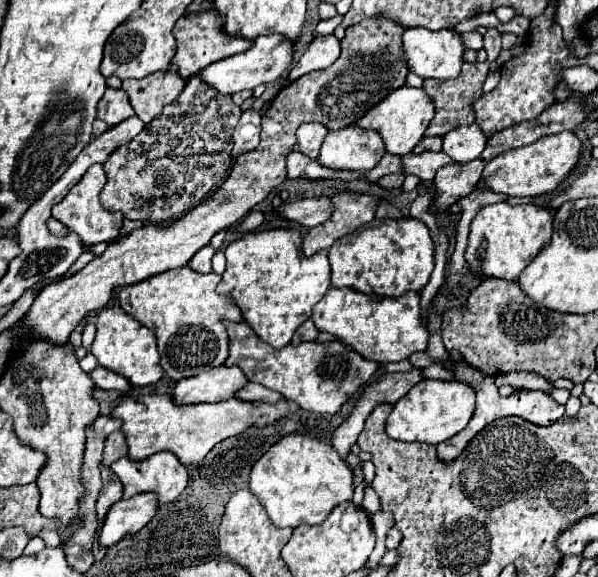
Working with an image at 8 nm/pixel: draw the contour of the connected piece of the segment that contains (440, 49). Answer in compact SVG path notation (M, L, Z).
M425 27L405 29L403 33L403 49L413 73L423 79L455 79L461 73L465 45L457 31L427 31Z

